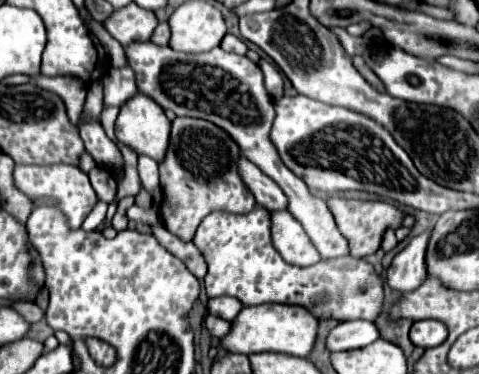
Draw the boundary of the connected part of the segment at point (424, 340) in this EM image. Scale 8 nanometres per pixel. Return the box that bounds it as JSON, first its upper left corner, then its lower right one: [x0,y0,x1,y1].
[410,320,448,348]

